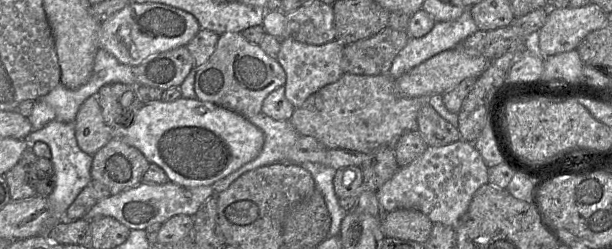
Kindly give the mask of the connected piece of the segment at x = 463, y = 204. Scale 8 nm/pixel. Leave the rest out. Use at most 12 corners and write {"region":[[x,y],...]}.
{"region":[[472,143],[428,146],[376,191],[384,212],[455,227],[488,167]]}

